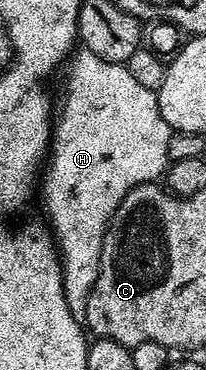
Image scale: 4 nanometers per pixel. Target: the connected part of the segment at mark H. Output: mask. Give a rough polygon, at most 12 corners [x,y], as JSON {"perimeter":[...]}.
{"perimeter":[[80,48],[38,198],[83,320],[126,192],[170,165],[157,91]]}

